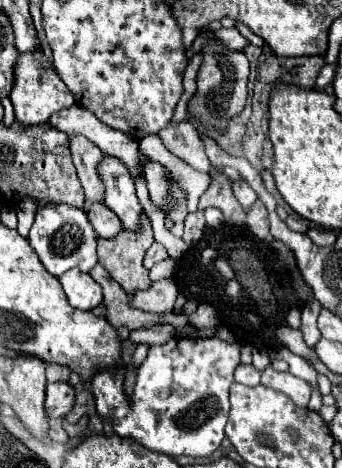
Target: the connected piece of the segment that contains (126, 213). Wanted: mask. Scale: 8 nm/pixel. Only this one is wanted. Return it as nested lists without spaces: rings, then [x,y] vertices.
[[[104,156],[98,164],[98,176],[104,184],[102,204],[108,206],[120,218],[126,230],[136,230],[142,206],[136,198],[134,180],[126,164],[114,156]]]

